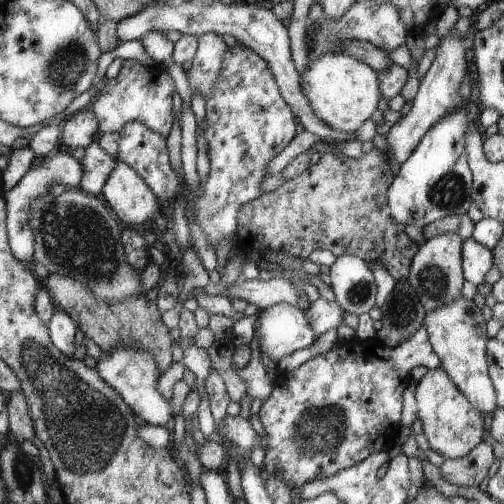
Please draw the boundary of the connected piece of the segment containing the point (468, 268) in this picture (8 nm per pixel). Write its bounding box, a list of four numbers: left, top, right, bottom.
[461,238,494,287]

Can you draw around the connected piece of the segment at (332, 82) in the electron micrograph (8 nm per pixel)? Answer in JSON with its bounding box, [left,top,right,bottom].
[302,52,381,133]

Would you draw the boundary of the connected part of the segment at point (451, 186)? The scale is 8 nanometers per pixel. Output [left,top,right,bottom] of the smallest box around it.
[386,111,473,228]

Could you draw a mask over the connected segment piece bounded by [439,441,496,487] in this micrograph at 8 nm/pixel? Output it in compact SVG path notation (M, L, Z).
M483 441L462 458L446 459L439 469L442 478L450 484L479 486L495 460L491 444Z

